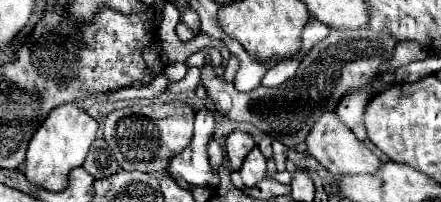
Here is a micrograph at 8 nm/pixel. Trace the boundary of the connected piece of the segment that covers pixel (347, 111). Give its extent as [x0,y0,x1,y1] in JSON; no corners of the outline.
[336,86,372,142]

